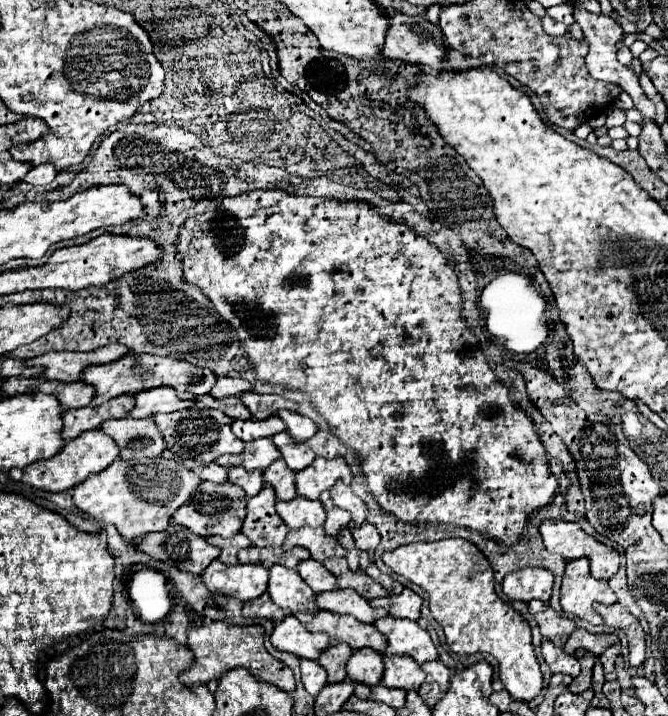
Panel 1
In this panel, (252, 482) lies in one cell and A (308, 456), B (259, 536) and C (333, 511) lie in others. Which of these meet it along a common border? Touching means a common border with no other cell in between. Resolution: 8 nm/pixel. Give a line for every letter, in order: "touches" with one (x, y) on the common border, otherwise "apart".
A: apart
B: touches (257, 492)
C: apart

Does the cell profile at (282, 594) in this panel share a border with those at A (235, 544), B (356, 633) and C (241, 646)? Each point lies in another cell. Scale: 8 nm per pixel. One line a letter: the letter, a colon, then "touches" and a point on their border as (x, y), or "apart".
A: apart
B: touches (313, 617)
C: apart

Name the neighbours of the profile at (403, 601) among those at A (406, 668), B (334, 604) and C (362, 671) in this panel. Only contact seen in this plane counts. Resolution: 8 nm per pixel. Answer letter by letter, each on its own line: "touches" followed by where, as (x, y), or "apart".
A: apart
B: touches (379, 607)
C: apart

